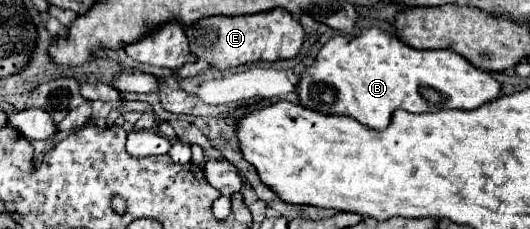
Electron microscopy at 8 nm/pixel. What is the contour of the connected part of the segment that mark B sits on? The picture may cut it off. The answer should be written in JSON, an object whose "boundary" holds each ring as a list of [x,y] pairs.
{"boundary":[[[371,27],[359,37],[337,35],[329,39],[317,61],[301,75],[301,105],[325,115],[345,115],[383,131],[397,109],[409,113],[433,113],[441,109],[473,111],[503,95],[503,85],[491,75],[473,67],[465,57],[449,49],[419,51],[401,43],[395,35]]]}

